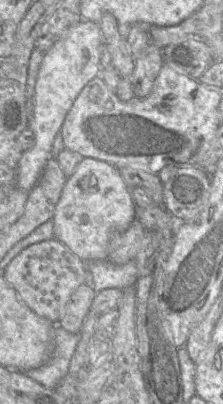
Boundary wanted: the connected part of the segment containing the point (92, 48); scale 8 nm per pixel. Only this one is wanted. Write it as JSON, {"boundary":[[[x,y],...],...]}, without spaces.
{"boundary":[[[82,20],[44,53],[34,89],[33,112],[28,128],[35,135],[34,146],[24,151],[17,171],[21,189],[30,192],[36,185],[47,161],[51,158],[53,142],[60,132],[66,115],[84,86],[100,74],[100,52],[103,35],[99,23]]]}

